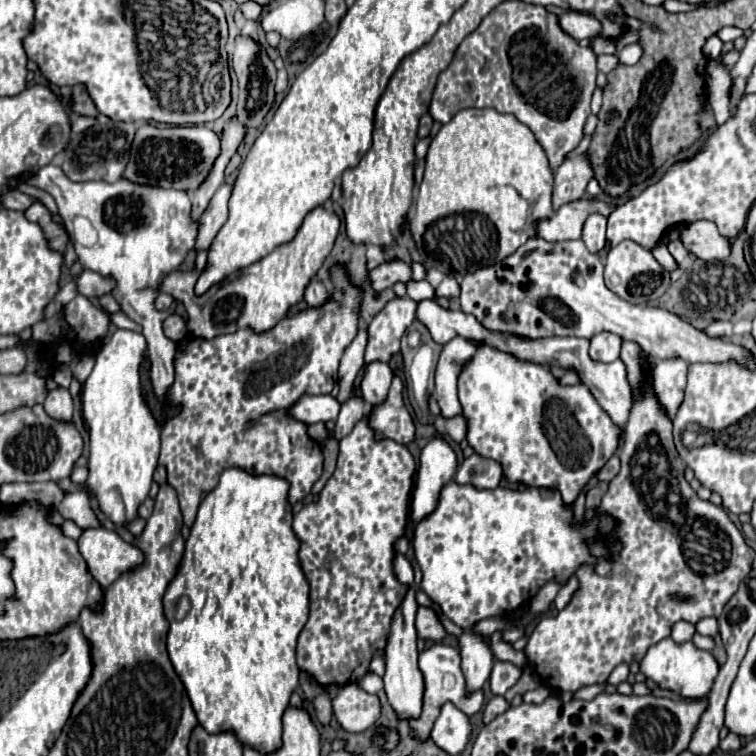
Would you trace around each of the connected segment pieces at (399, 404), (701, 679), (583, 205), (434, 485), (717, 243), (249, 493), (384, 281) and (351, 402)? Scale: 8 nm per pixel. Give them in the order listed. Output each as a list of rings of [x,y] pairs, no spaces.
[[[395,374],[387,398],[371,406],[367,414],[369,428],[375,440],[395,440],[397,444],[409,446],[415,440],[415,424],[403,402],[403,380]]]
[[[663,638],[647,650],[645,658],[641,660],[641,672],[651,678],[661,690],[669,690],[681,698],[701,698],[709,694],[719,674],[719,662],[709,650],[697,648],[693,642],[677,644],[671,638]]]
[[[595,200],[569,202],[565,206],[561,206],[551,218],[539,220],[537,236],[547,242],[579,238],[583,222],[591,212],[599,212],[603,216],[609,216],[609,210],[613,210],[613,206],[605,204],[605,202],[595,202]]]
[[[433,438],[421,450],[417,480],[411,496],[411,522],[419,524],[427,518],[439,502],[441,490],[453,480],[457,458],[443,438]]]
[[[693,222],[693,226],[683,226],[681,240],[689,252],[705,262],[723,262],[731,254],[731,242],[719,234],[713,222]]]
[[[243,468],[223,470],[217,486],[211,492],[207,492],[203,502],[199,504],[195,524],[191,526],[191,534],[185,542],[185,554],[183,554],[181,566],[179,566],[177,574],[173,576],[173,580],[169,582],[165,598],[163,598],[165,618],[169,620],[169,636],[167,636],[169,658],[173,662],[175,672],[179,674],[181,682],[185,684],[185,690],[189,694],[189,700],[193,704],[199,724],[209,732],[231,730],[237,734],[237,738],[245,746],[253,746],[259,752],[273,752],[281,746],[281,716],[283,716],[285,708],[289,706],[291,692],[299,684],[299,666],[295,662],[295,644],[297,644],[297,636],[309,616],[309,584],[307,584],[305,574],[299,564],[299,546],[301,544],[291,528],[293,512],[291,512],[287,494],[289,494],[289,482],[275,474],[249,474]]]
[[[395,260],[395,262],[385,262],[377,266],[375,270],[369,270],[373,288],[381,292],[383,288],[393,286],[395,282],[409,282],[411,280],[411,266],[407,262]]]
[[[351,396],[343,406],[341,406],[341,414],[337,418],[337,426],[335,426],[335,438],[341,440],[345,438],[353,426],[365,416],[365,400],[361,396]]]

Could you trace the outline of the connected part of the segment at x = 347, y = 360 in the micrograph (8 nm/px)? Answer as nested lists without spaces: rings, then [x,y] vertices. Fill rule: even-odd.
[[[361,320],[361,330],[357,334],[357,338],[349,344],[349,348],[345,350],[343,358],[341,358],[341,366],[339,366],[339,402],[345,402],[351,394],[353,394],[353,382],[359,374],[359,370],[363,368],[363,358],[365,358],[365,348],[367,348],[367,322]]]

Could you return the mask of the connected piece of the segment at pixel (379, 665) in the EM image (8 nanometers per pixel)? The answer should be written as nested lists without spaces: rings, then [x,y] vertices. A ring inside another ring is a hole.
[[[378,650],[370,663],[369,671],[376,673],[377,675],[383,677],[385,674],[385,659],[384,659],[384,651]]]

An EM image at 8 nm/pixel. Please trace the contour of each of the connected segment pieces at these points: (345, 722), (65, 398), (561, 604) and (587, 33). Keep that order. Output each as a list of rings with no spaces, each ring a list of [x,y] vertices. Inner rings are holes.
[[[341,690],[333,698],[333,712],[343,730],[363,732],[379,720],[381,706],[379,698],[365,690]]]
[[[57,388],[57,390],[51,390],[47,394],[47,400],[43,404],[45,412],[57,420],[57,422],[71,422],[71,414],[73,414],[73,400],[71,400],[71,394],[69,390],[65,388]]]
[[[573,575],[568,580],[568,582],[560,589],[554,599],[553,604],[558,611],[561,611],[563,610],[563,608],[565,608],[577,588],[579,588],[579,582],[576,576]]]
[[[565,12],[557,16],[559,26],[563,28],[563,32],[567,32],[569,36],[573,36],[575,40],[583,40],[583,38],[593,38],[597,36],[597,32],[601,30],[601,24],[589,16],[589,14],[579,14],[579,12]]]

